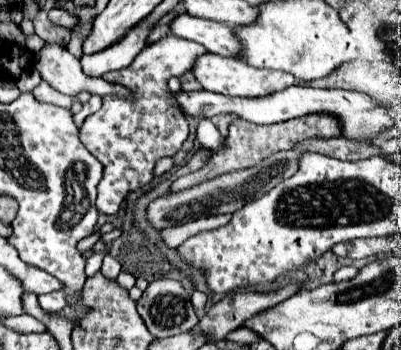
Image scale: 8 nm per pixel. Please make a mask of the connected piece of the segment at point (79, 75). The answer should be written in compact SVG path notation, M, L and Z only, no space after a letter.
M48 43L38 51L38 73L52 89L72 97L82 91L92 91L100 97L132 95L122 85L112 85L112 83L106 83L104 79L86 77L84 71L80 69L80 61L74 55L70 55L62 45L56 45L56 43Z

